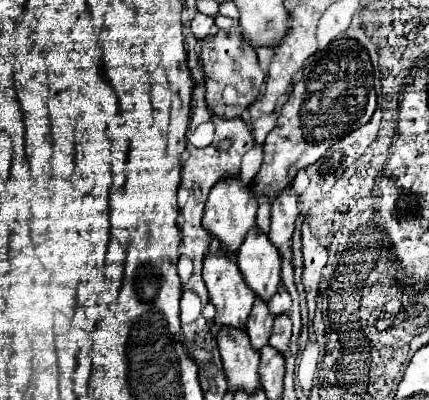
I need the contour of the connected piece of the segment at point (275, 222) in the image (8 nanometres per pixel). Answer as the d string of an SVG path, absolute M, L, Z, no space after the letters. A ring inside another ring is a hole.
M292 187L282 191L272 201L272 227L268 233L268 239L272 245L282 251L292 241L294 233L294 221L298 219L298 197L292 195Z

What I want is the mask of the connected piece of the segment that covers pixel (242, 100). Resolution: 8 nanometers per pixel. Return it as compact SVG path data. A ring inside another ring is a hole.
M236 25L230 29L220 29L214 37L206 37L202 41L200 61L202 61L204 85L206 85L204 99L206 99L208 109L222 119L238 117L256 99L264 83L264 71L258 65L256 51L250 49L246 41L242 41L242 29L238 29ZM237 99L238 103L236 103Z

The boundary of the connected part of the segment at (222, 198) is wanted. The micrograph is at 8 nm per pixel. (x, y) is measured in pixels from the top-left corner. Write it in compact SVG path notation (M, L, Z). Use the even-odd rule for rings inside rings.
M240 177L234 179L222 179L214 185L214 189L208 195L206 209L204 209L204 229L210 233L210 237L218 239L222 249L230 255L236 255L236 249L242 245L246 239L246 233L254 227L256 221L256 195L252 193L252 187L242 187Z

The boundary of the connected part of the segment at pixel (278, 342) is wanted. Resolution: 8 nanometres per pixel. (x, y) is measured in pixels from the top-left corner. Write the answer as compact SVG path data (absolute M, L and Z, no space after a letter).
M288 315L276 317L274 319L274 331L272 331L272 337L270 337L268 345L284 355L288 351L290 337L292 337L292 321L290 321L290 317Z

